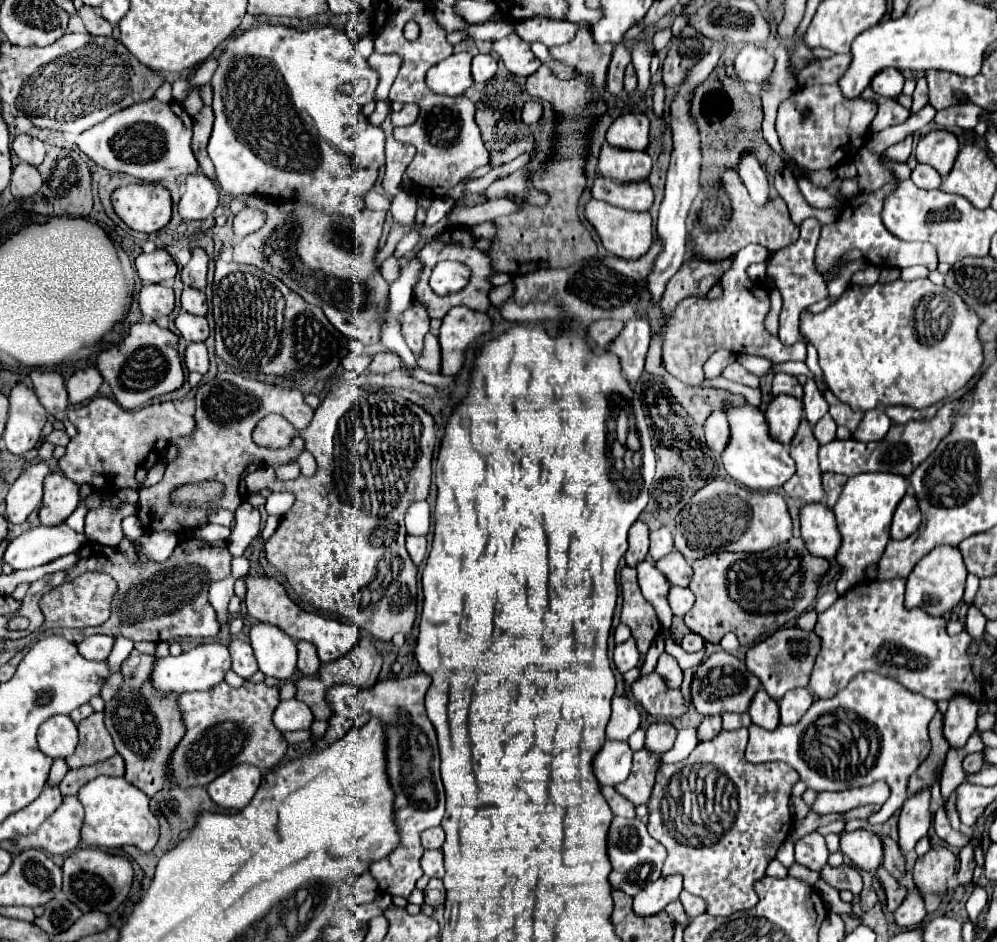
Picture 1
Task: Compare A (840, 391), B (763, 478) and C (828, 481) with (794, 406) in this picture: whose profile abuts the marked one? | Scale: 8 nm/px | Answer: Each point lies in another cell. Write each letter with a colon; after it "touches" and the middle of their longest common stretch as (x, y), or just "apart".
A: apart
B: touches (770, 434)
C: apart

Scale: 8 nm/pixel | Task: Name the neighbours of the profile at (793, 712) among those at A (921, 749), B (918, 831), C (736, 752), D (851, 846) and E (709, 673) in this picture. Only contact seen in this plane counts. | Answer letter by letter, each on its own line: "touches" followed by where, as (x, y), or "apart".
A: touches (801, 717)
B: apart
C: apart
D: apart
E: apart

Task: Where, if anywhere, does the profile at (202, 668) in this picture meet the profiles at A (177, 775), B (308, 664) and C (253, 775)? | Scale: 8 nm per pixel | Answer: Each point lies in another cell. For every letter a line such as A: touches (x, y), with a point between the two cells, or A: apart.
A: touches (200, 691)
B: apart
C: apart

